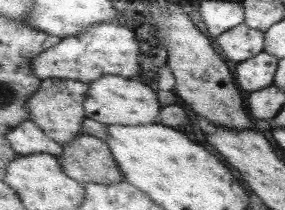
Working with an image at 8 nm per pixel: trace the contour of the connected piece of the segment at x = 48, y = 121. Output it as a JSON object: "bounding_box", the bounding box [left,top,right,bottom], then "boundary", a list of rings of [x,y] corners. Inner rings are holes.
{"bounding_box":[27,78,92,144],"boundary":[[[50,78],[44,80],[40,90],[32,96],[28,102],[27,111],[31,112],[32,121],[35,121],[48,133],[52,139],[62,144],[72,142],[74,138],[84,133],[84,122],[88,121],[86,111],[88,94],[92,91],[92,85],[84,80],[66,78]]]}

